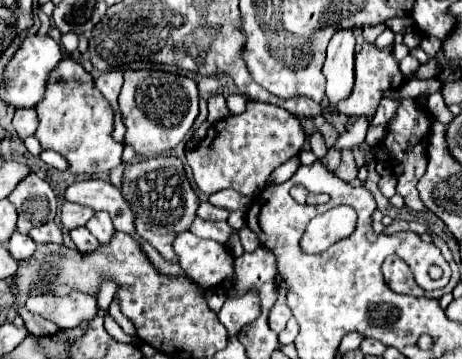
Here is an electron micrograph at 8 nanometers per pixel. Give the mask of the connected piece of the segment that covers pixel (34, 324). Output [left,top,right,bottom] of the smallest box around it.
[18,306,61,338]

